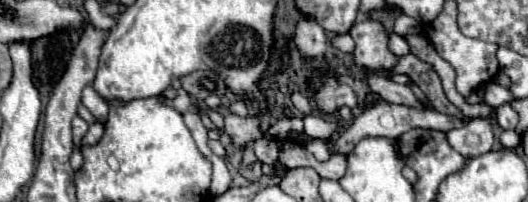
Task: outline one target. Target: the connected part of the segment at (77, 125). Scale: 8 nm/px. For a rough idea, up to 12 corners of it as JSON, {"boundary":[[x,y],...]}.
{"boundary":[[76,116],[72,120],[74,146],[80,146],[88,124]]}

